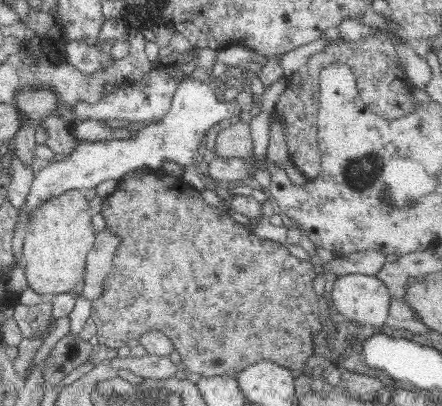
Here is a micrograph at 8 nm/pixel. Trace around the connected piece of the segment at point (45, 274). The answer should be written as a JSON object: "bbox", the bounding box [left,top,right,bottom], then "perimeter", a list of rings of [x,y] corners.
{"bbox":[21,191,96,299],"perimeter":[[[65,191],[42,203],[33,213],[21,256],[28,287],[46,299],[58,293],[76,294],[85,274],[87,254],[93,249],[96,238],[84,191]]]}

